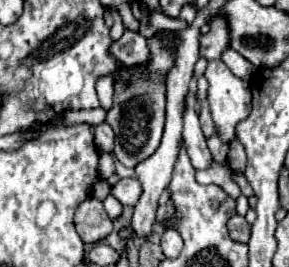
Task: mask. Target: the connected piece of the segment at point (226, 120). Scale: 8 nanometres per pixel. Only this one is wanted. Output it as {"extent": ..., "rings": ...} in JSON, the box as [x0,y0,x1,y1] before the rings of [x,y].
{"extent":[205,60,251,144],"rings":[[[211,60],[205,70],[209,82],[207,102],[217,128],[217,136],[229,144],[235,140],[235,128],[251,112],[251,86],[237,78],[221,60]]]}

